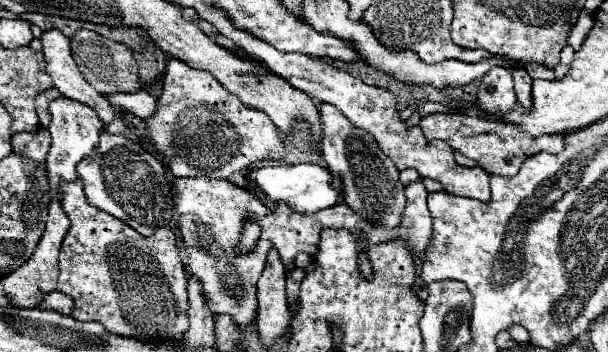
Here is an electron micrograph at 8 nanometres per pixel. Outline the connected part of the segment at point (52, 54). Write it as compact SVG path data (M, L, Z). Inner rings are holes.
M48 29L42 33L42 53L46 57L46 73L52 77L54 87L74 101L90 105L98 111L102 123L110 123L116 113L122 109L112 107L100 93L96 93L88 81L84 81L72 53L70 53L70 39L64 37L60 29Z

